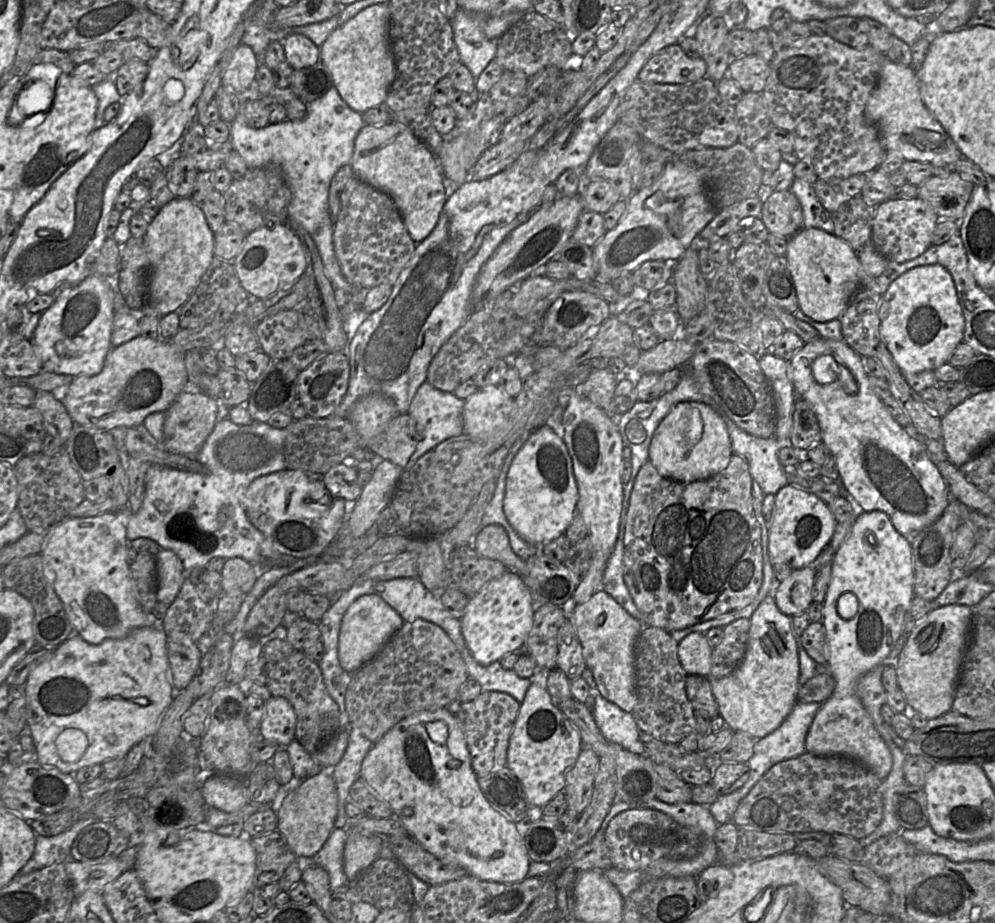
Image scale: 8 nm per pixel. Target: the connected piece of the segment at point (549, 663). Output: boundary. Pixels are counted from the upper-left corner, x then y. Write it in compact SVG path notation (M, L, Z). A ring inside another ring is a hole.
M554 604L543 605L535 611L533 626L524 646L538 668L558 668L557 635L566 619L562 607Z

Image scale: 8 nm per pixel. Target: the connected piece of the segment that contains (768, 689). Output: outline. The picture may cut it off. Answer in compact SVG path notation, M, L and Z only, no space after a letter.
M774 577L770 593L750 617L747 647L739 666L728 676L707 677L726 726L755 739L765 737L782 724L797 703L800 687L798 637L792 631L791 617L778 609L774 598L780 582Z

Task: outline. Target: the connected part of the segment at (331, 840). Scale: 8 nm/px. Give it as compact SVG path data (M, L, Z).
M335 827L323 847L309 859L328 872L332 891L342 889L348 882L343 868L343 853L347 836L346 829Z

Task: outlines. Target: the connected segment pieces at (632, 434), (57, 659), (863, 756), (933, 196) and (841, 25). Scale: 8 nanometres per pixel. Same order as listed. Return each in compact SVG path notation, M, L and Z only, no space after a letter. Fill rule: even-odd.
M684 366L680 382L673 390L662 393L657 399L649 402L638 400L628 412L621 416L617 426L624 446L629 447L632 452L632 472L629 480L633 480L633 483L635 482L636 476L641 466L649 461L649 446L659 423L676 404L685 401L702 402L717 408L714 401L702 393L691 373L687 370L686 366Z
M159 624L150 627L134 629L121 639L106 639L102 643L94 645L86 642L78 634L62 642L56 649L54 655L47 661L41 663L30 672L25 682L25 697L27 701L27 726L36 748L36 761L45 767L55 767L62 773L75 774L79 769L94 764L102 764L107 760L126 756L136 743L147 737L153 737L156 733L161 718L176 696L173 688L169 661L167 656L167 636Z
M878 510L859 513L849 535L834 554L831 579L823 601L822 623L828 649L827 666L834 678L835 687L831 696L821 704L811 723L805 739L806 752L817 756L849 757L868 768L880 780L888 776L893 764L891 751L862 705L857 695L857 685L863 675L881 664L890 654L903 633L903 622L914 595L913 554L910 541L895 529L886 513ZM845 592L855 594L858 599L857 612L849 619L842 618L837 611L838 599Z
M952 170L946 177L926 179L918 186L918 197L929 202L940 219L961 220L974 186Z
M842 16L827 19L826 34L835 40L856 49L862 49L869 45L867 35L867 22L864 19Z

